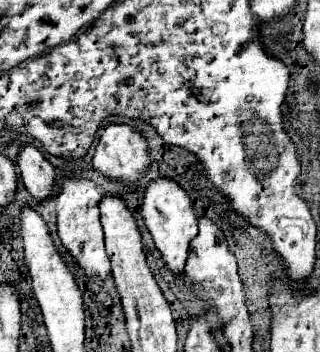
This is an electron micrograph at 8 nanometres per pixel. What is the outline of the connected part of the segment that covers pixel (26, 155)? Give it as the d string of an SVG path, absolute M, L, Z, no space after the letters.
M22 144L16 166L22 174L22 182L26 190L36 198L44 200L52 194L52 184L54 184L54 166L42 156L42 152L34 144Z

